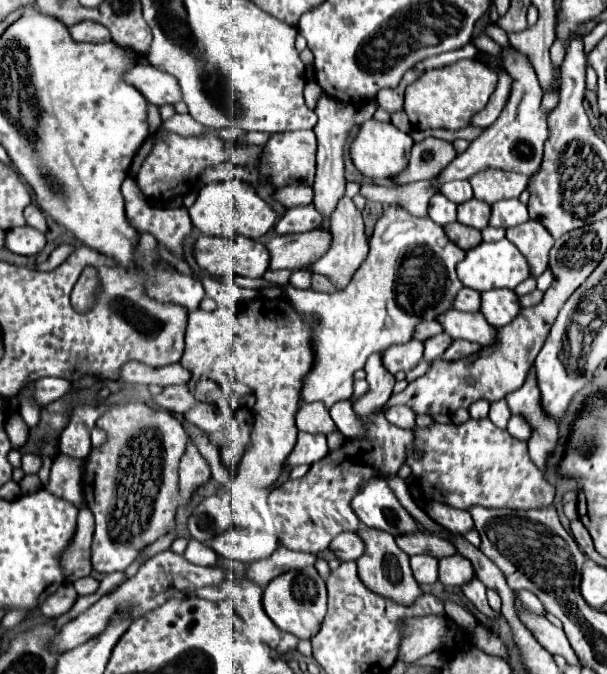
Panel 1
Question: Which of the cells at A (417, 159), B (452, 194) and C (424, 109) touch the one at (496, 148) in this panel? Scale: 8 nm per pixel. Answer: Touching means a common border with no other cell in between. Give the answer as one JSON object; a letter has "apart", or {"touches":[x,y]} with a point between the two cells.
{"A":{"touches":[446,165]},"B":{"touches":[452,180]},"C":{"touches":[490,65]}}

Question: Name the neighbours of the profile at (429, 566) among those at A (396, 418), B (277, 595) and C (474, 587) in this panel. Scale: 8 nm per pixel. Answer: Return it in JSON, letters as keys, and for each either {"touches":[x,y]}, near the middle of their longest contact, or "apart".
{"A":"apart","B":"apart","C":"apart"}

